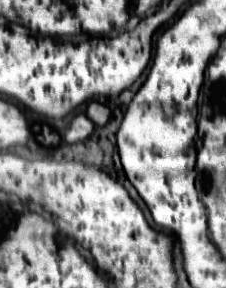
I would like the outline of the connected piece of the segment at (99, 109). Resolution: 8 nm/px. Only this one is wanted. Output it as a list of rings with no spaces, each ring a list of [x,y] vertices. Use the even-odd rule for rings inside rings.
[[[92,101],[92,103],[88,105],[86,115],[88,115],[88,117],[90,117],[98,127],[104,127],[104,125],[108,123],[108,119],[110,119],[110,109],[108,109],[106,105],[102,105],[102,103]]]

